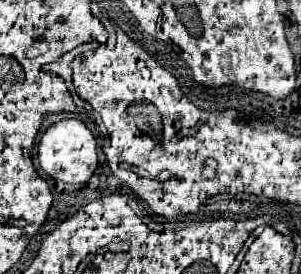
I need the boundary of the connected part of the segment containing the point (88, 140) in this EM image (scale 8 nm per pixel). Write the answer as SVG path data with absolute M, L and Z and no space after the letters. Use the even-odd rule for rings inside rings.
M62 119L54 127L50 127L40 143L38 143L38 161L40 167L58 181L70 183L70 185L80 185L88 183L88 179L94 175L98 167L98 155L96 155L96 139L90 133L90 129L78 121L78 119Z

